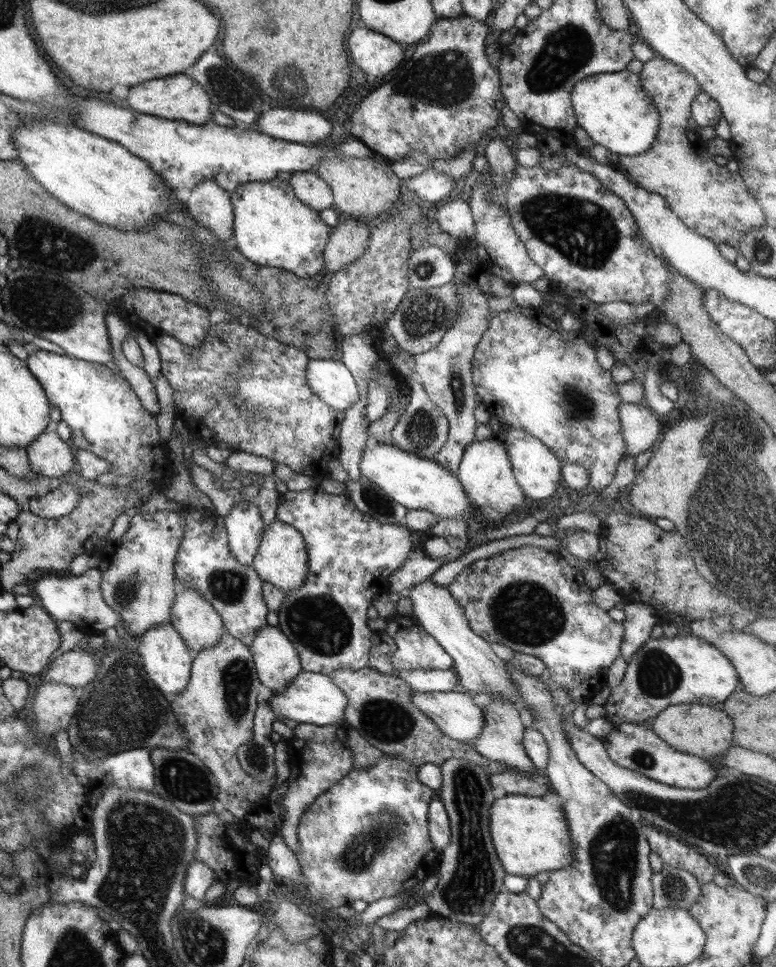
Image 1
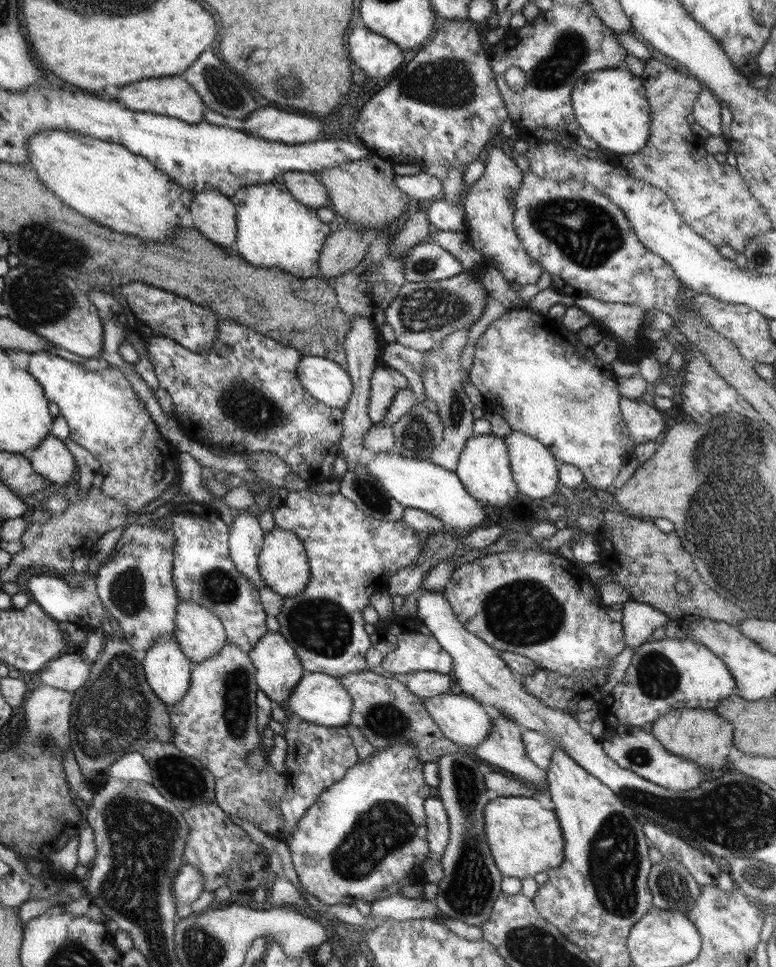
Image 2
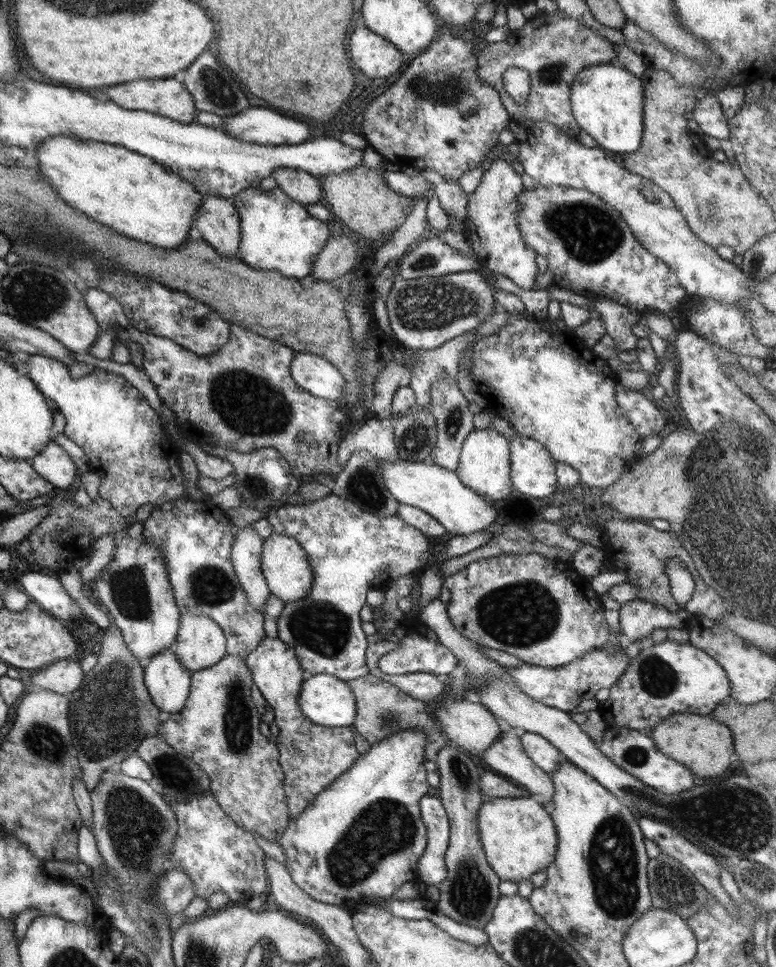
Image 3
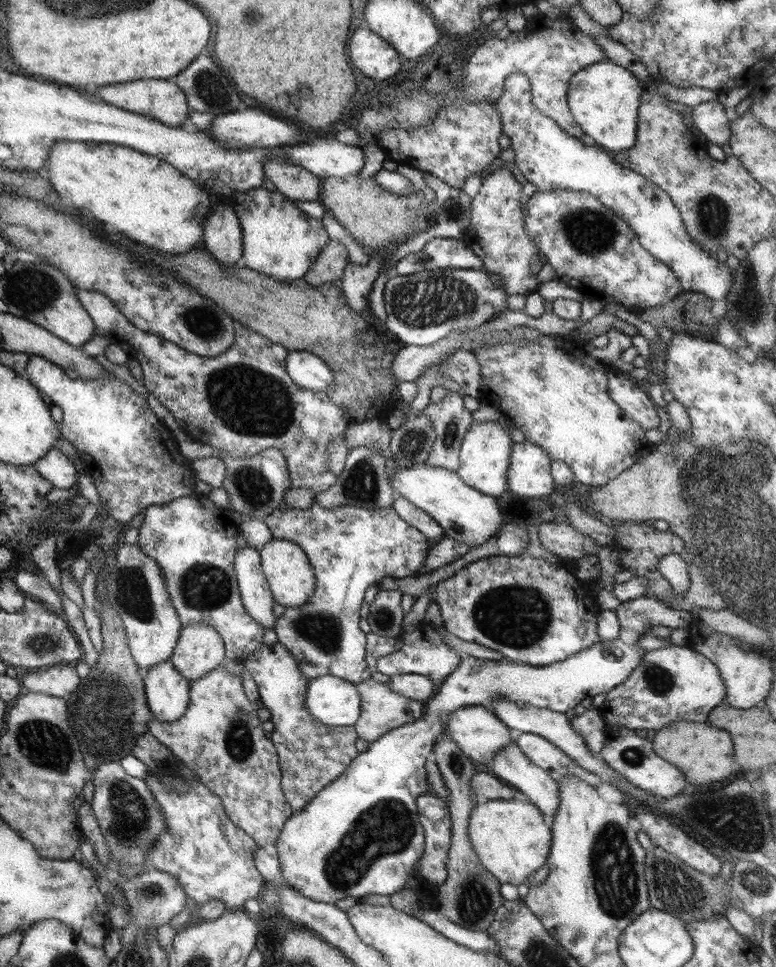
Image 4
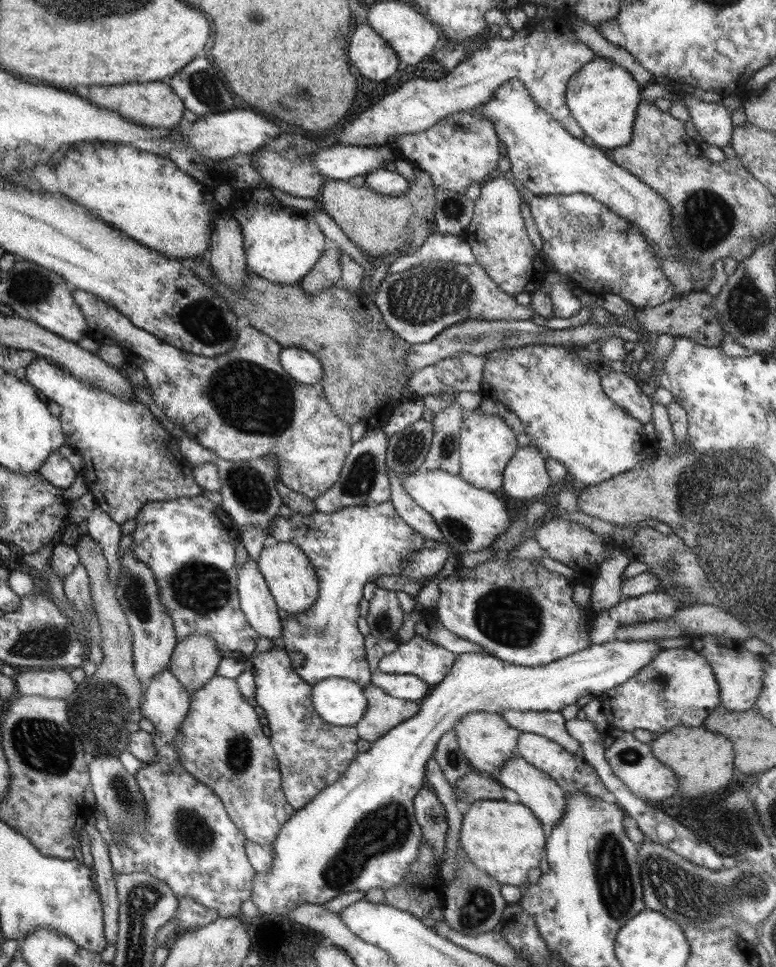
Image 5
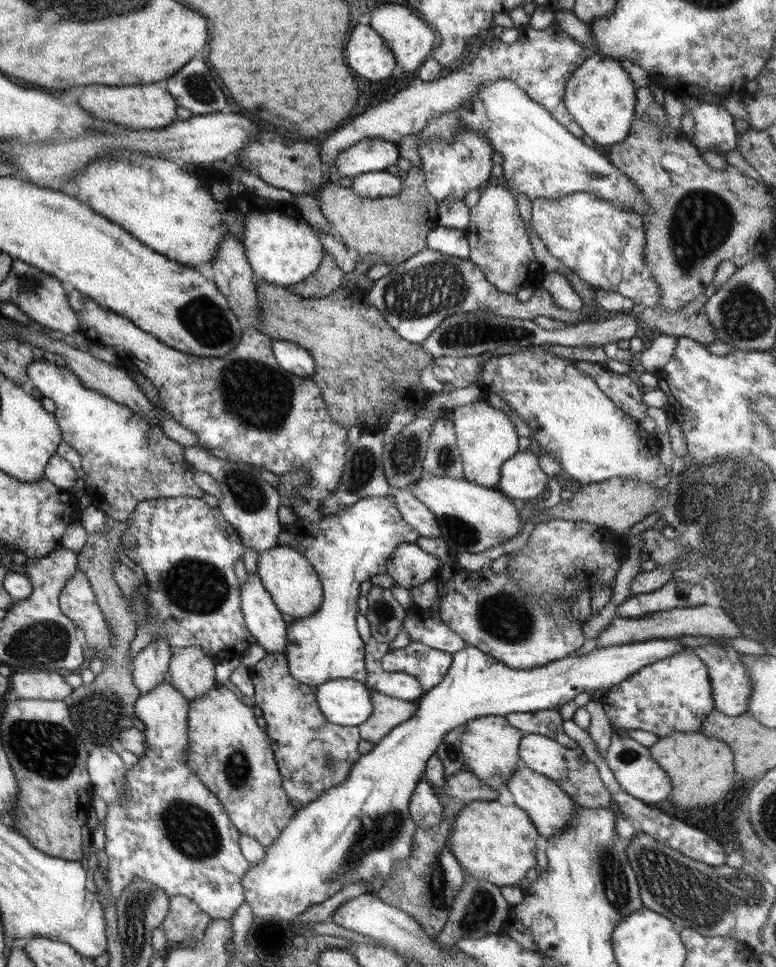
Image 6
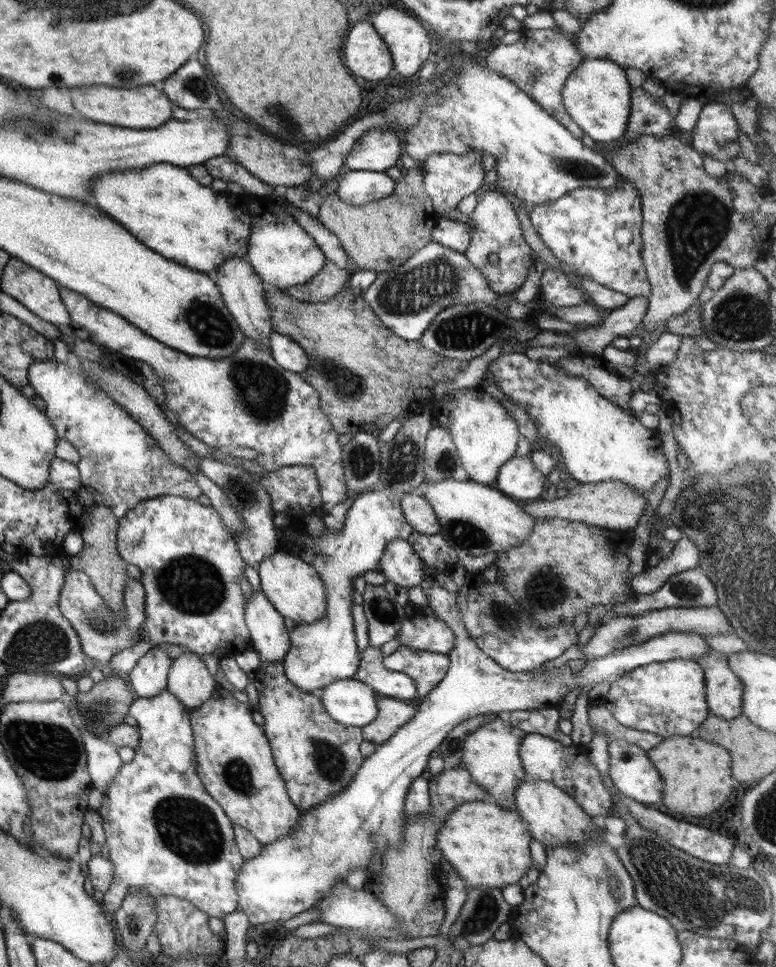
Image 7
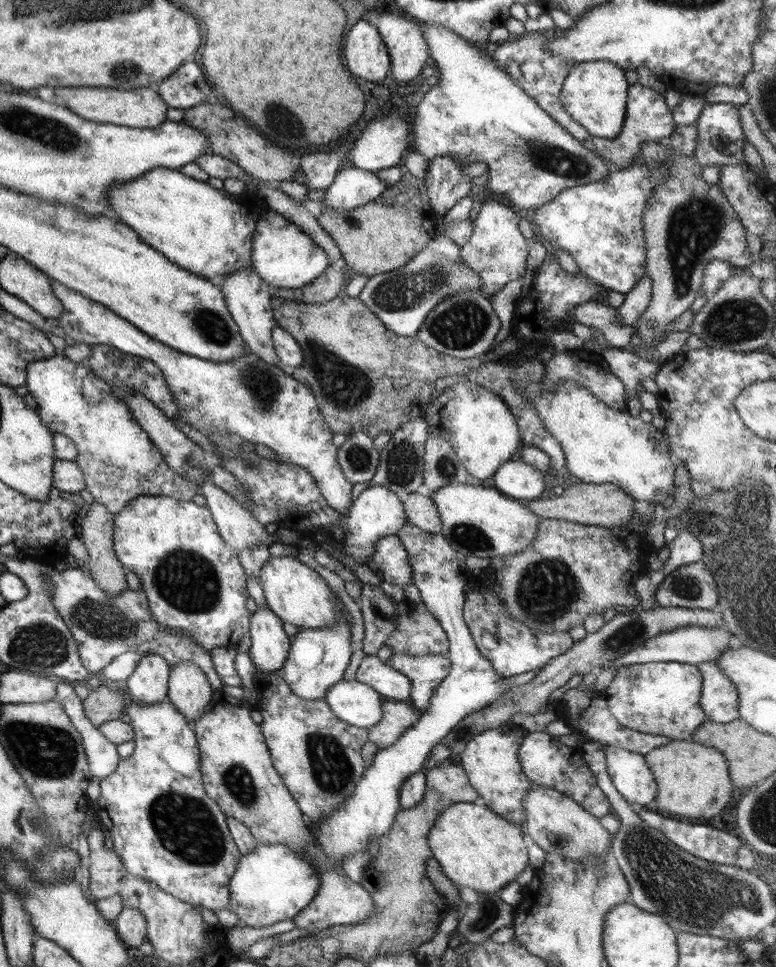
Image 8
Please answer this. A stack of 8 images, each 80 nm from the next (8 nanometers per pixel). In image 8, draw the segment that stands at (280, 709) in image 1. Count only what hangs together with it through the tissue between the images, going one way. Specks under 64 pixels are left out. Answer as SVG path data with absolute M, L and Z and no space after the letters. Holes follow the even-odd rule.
M342 679L324 698L334 714L348 724L368 729L380 722L382 697L367 684Z

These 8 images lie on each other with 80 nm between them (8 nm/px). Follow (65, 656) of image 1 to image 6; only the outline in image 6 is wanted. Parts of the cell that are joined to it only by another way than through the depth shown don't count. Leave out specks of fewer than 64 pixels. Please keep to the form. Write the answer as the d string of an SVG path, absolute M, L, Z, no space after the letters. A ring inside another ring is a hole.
M60 671L18 672L11 679L12 690L8 691L8 700L64 700L73 693L66 681L66 675Z

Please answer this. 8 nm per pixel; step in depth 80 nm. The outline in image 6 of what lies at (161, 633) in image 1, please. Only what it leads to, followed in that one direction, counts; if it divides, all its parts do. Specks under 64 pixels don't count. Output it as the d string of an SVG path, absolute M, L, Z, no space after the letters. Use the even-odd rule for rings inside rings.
M169 675L148 694L142 694L134 703L135 717L142 720L145 738L145 751L139 761L126 772L127 787L125 801L114 801L107 804L104 818L104 836L106 846L104 852L108 855L107 878L108 897L118 901L133 880L143 878L154 886L162 888L168 895L180 896L196 903L202 912L212 919L229 918L244 901L242 877L251 865L244 859L240 849L240 833L218 797L204 786L204 783L191 771L187 763L189 749L187 714L189 700L184 698L172 686Z

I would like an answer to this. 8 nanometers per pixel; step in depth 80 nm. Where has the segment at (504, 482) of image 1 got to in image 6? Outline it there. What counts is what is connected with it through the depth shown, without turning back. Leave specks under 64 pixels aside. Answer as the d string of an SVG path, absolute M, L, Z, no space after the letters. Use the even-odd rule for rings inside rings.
M482 399L465 406L455 406L450 411L463 462L464 479L492 489L496 489L500 482L501 466L519 451L519 434L512 420L502 410L494 407L487 400Z

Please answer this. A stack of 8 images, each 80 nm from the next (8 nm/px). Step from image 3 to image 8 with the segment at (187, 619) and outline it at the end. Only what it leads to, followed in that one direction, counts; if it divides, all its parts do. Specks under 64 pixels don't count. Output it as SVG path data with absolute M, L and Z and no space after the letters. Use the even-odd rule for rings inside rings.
M183 662L171 669L167 698L193 728L196 719L206 711L212 700L211 684L193 662Z

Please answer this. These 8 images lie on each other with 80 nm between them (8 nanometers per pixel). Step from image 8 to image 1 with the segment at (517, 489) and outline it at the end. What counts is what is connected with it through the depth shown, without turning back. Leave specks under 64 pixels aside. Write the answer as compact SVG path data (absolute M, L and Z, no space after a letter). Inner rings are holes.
M507 428L501 437L503 445L506 447L512 468L518 485L524 491L524 495L533 500L540 498L551 498L556 496L560 487L561 460L548 448L541 440L535 436L524 432L521 429Z

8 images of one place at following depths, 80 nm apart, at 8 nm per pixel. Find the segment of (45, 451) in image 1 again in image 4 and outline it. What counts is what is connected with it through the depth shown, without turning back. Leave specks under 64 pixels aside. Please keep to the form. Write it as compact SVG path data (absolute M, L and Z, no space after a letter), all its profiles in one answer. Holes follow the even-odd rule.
M58 446L34 464L34 468L47 478L55 488L70 489L76 484L76 467L73 461Z

